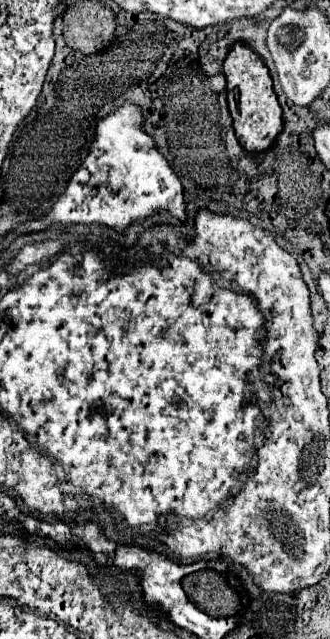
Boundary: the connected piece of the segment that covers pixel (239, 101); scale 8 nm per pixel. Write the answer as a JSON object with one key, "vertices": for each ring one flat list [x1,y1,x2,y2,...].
{"vertices":[[236,41,224,61,226,89,228,89,228,109,234,119,234,131,238,141,246,151,266,151,276,135,282,131,282,109,272,89,272,77,268,67,256,51,252,51,244,41]]}

